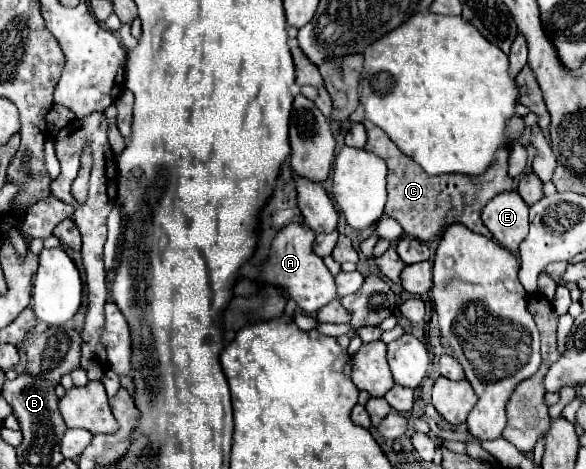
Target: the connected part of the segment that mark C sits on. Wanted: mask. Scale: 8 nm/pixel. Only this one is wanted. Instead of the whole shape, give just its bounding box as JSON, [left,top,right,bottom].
[362,120,514,242]

